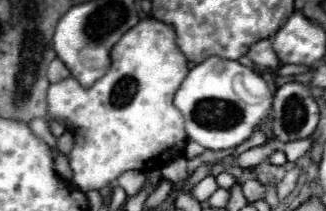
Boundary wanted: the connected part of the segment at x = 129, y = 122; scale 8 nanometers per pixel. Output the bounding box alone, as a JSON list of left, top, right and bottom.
[47,16,189,192]

